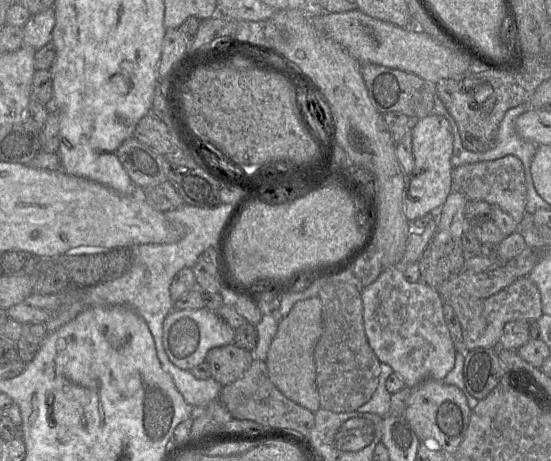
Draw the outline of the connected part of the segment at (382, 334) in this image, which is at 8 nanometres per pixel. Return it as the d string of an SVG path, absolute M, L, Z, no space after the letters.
M394 266L384 268L375 282L362 289L361 296L368 342L379 361L388 364L406 386L414 388L425 380L443 380L453 369L457 351L436 289L422 281L408 282L402 266Z

